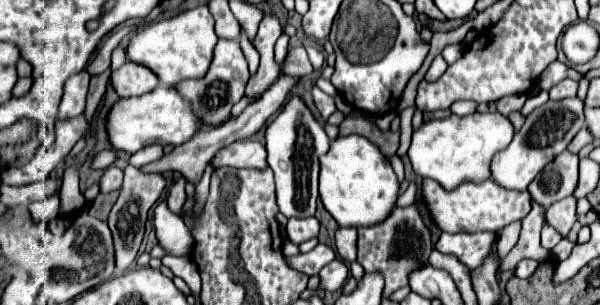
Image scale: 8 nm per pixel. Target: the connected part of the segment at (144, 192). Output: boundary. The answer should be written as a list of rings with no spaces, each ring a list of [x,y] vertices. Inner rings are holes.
[[[128,165],[124,169],[124,181],[122,181],[122,189],[118,195],[118,201],[114,203],[110,217],[108,217],[108,227],[114,235],[114,245],[116,245],[116,271],[124,273],[138,255],[138,247],[142,243],[142,235],[144,235],[144,223],[146,223],[146,215],[148,209],[160,199],[162,189],[164,189],[166,181],[162,175],[158,173],[140,173],[136,167]]]

